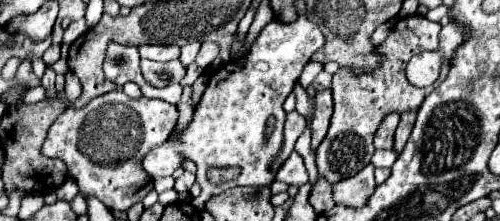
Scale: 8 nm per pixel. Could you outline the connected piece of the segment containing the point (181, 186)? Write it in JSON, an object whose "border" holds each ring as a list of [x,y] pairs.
{"border":[[[184,172],[178,180],[176,180],[176,186],[174,186],[174,190],[178,192],[178,194],[188,194],[190,192],[190,186],[194,184],[194,174],[192,172]]]}

